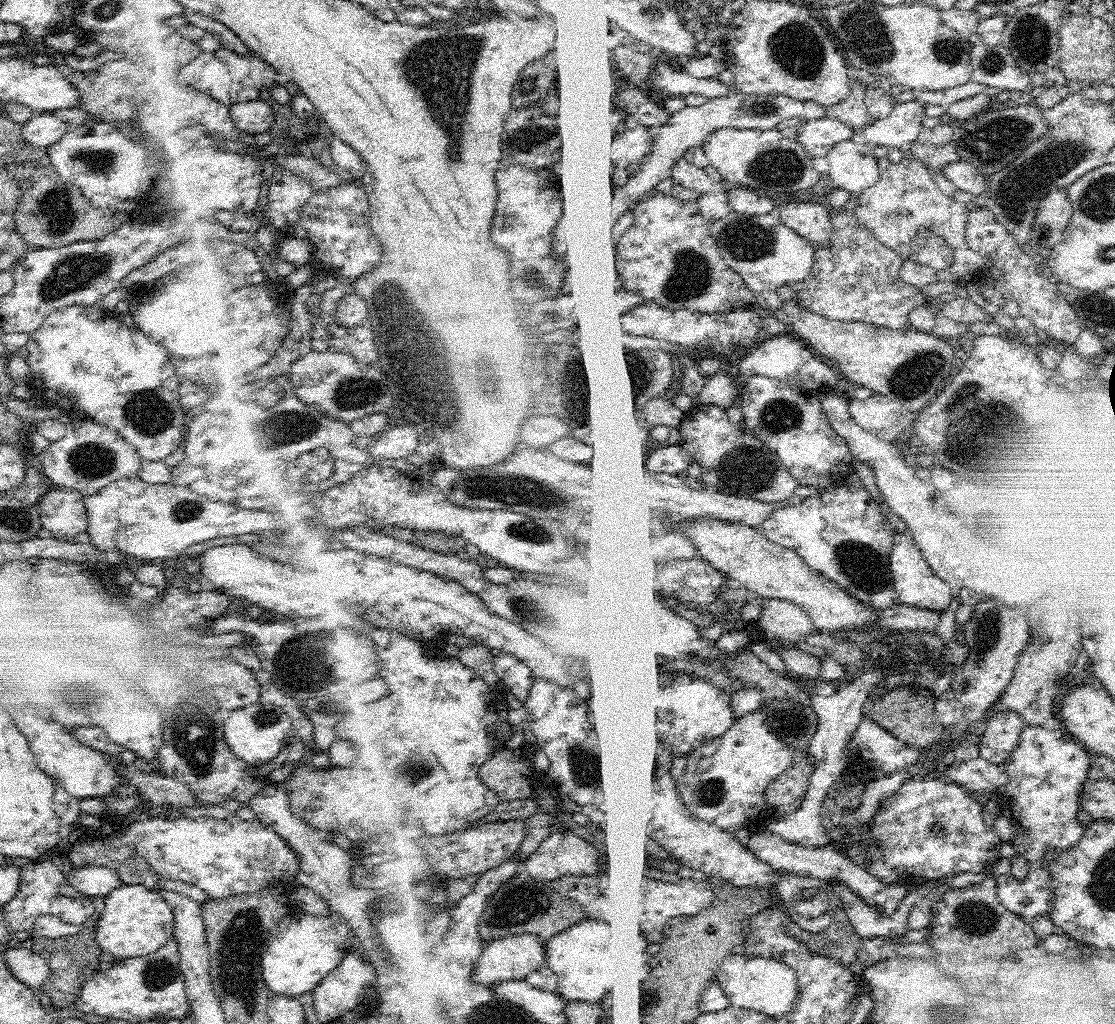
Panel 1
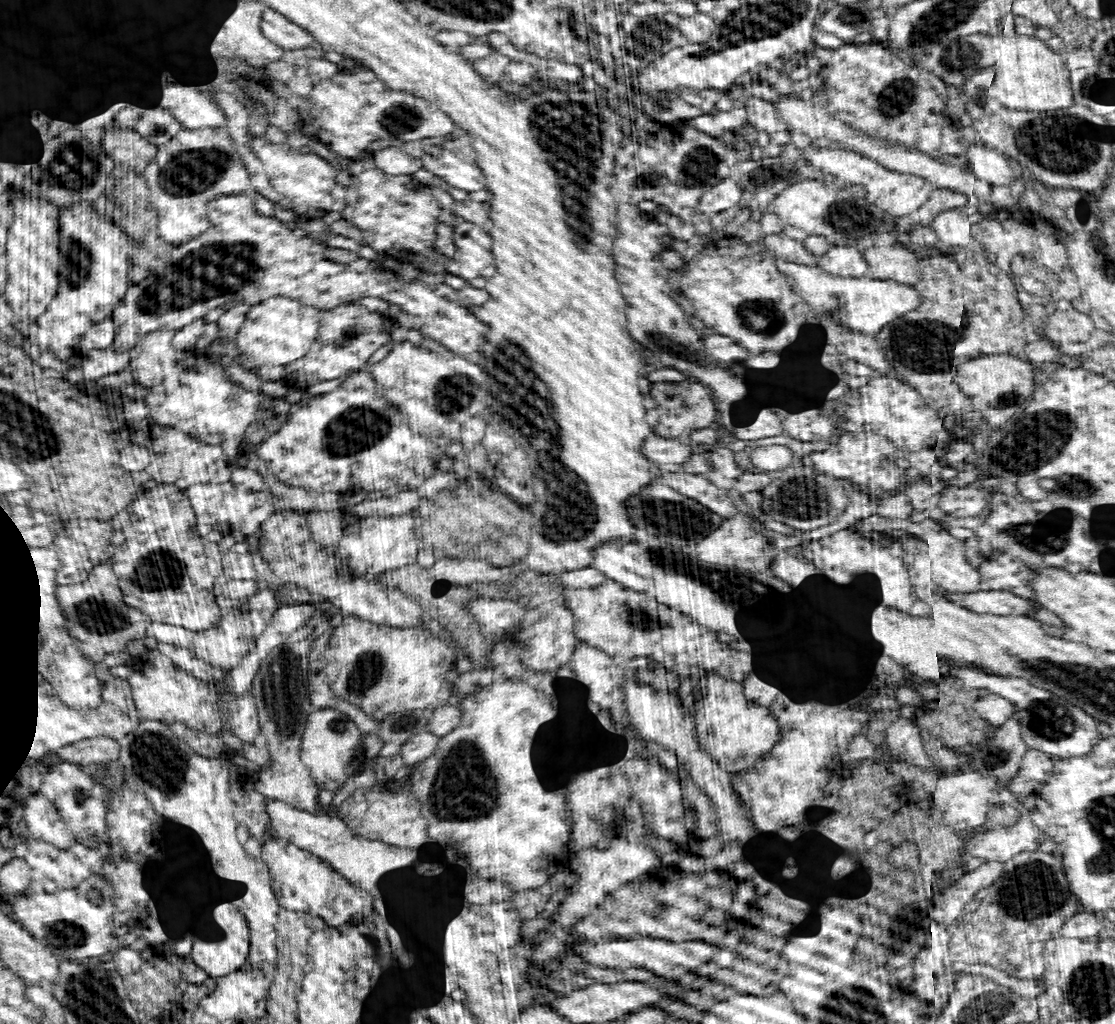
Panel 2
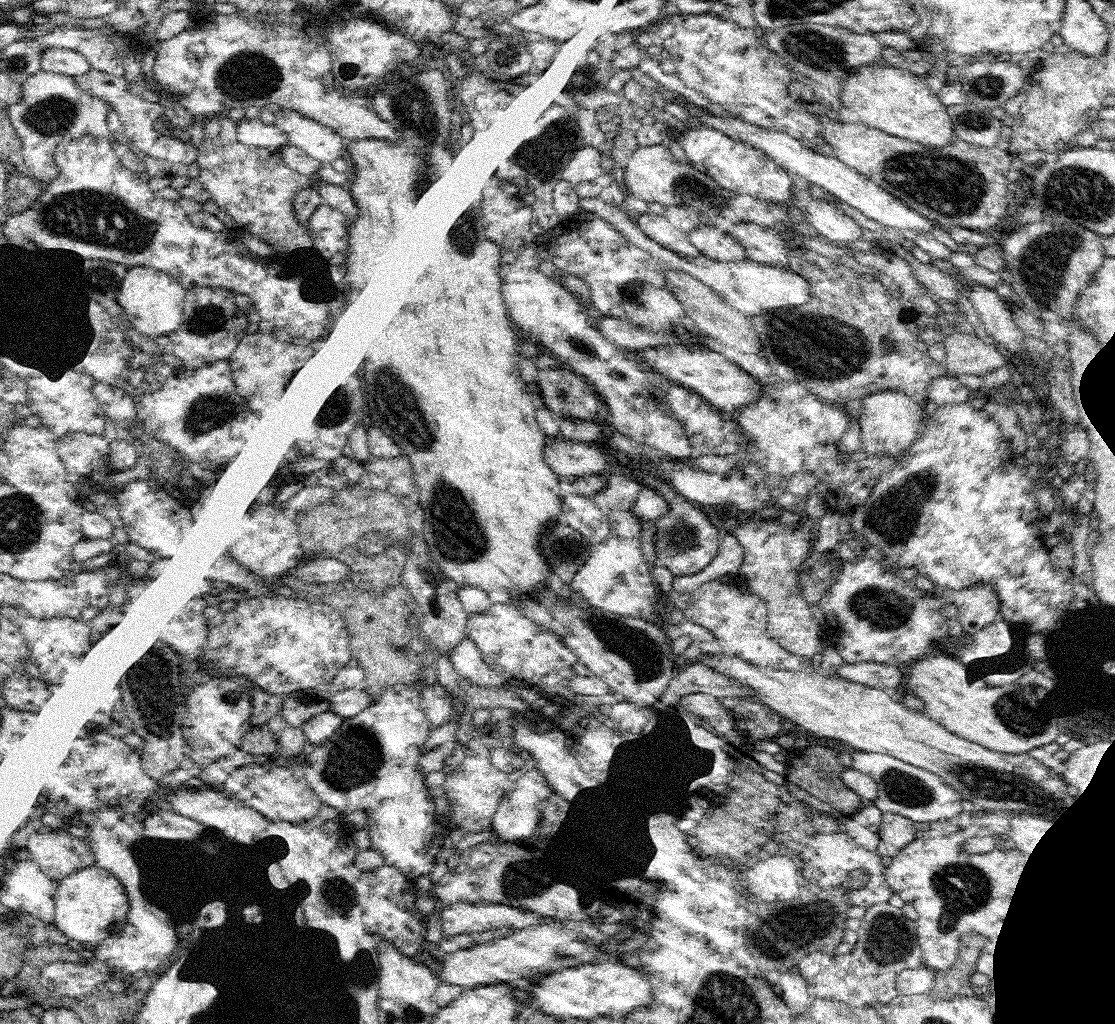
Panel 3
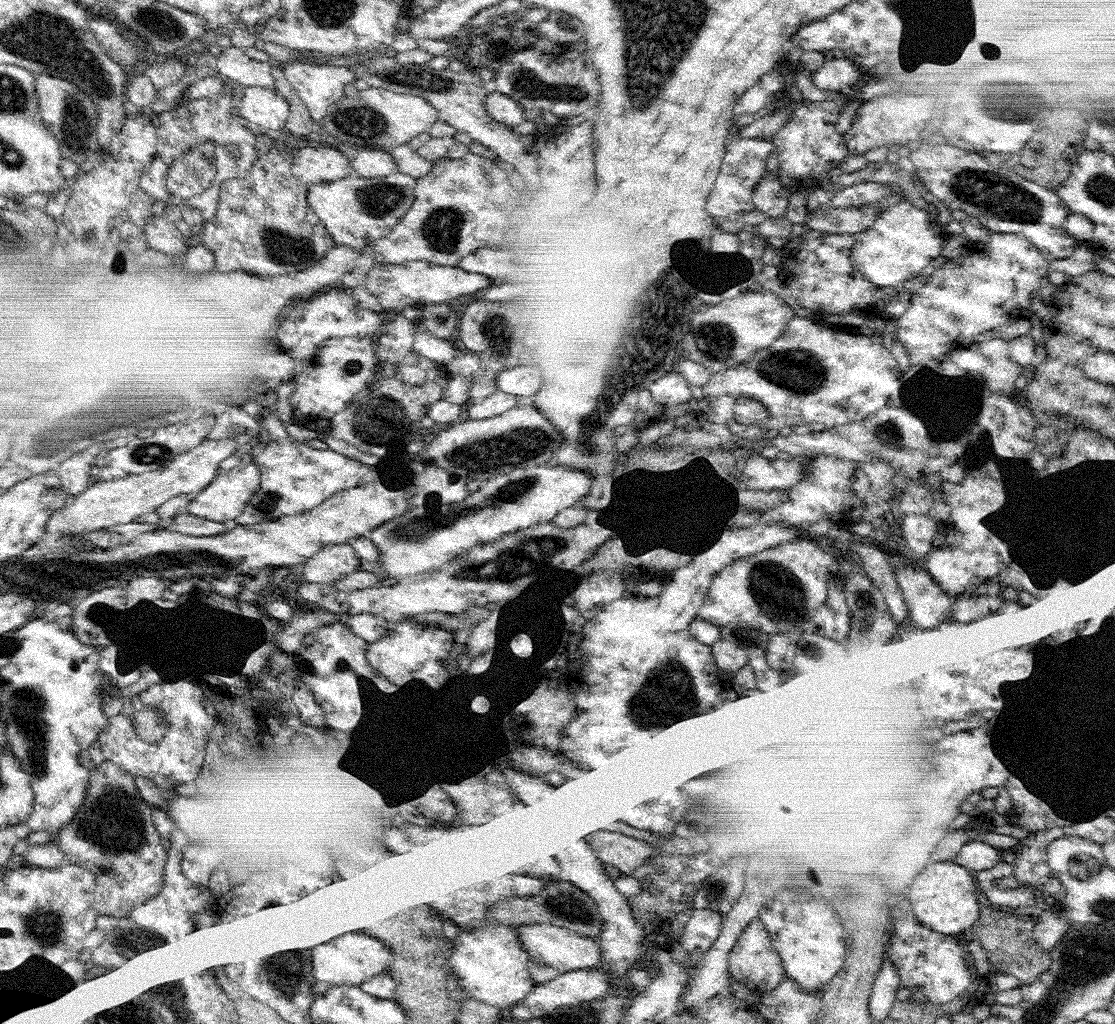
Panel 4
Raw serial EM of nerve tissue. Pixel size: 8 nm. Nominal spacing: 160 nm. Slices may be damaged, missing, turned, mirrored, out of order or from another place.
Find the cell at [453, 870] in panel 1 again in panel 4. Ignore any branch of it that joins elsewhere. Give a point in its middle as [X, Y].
[624, 853]

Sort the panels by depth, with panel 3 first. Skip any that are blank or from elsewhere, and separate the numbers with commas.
3, 2, 4, 1

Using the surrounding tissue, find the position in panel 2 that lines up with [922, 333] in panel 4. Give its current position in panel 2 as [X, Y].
[239, 422]

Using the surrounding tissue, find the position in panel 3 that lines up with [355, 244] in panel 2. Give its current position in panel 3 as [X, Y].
[209, 215]

